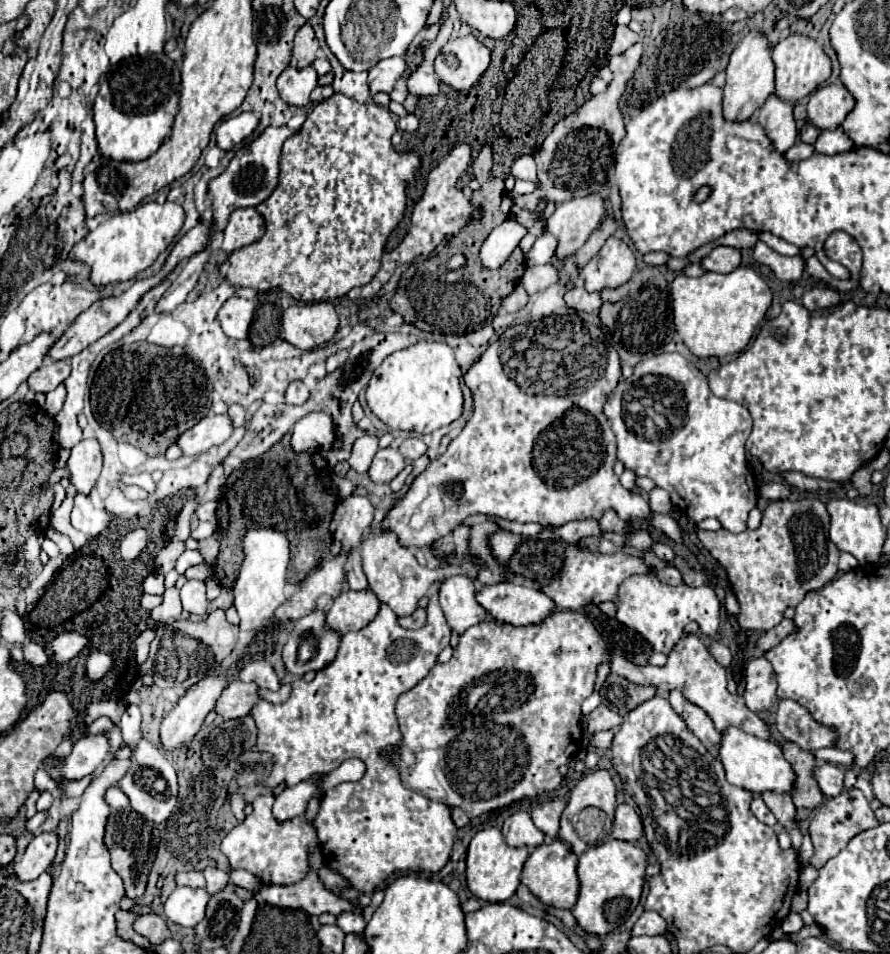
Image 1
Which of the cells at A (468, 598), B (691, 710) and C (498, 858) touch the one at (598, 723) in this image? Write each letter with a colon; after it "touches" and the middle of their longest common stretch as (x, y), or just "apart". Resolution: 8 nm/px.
A: apart
B: apart
C: apart

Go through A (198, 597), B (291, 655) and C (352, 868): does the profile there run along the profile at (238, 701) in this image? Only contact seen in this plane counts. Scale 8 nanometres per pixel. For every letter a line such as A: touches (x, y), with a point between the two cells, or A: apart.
A: apart
B: apart
C: touches (253, 705)

